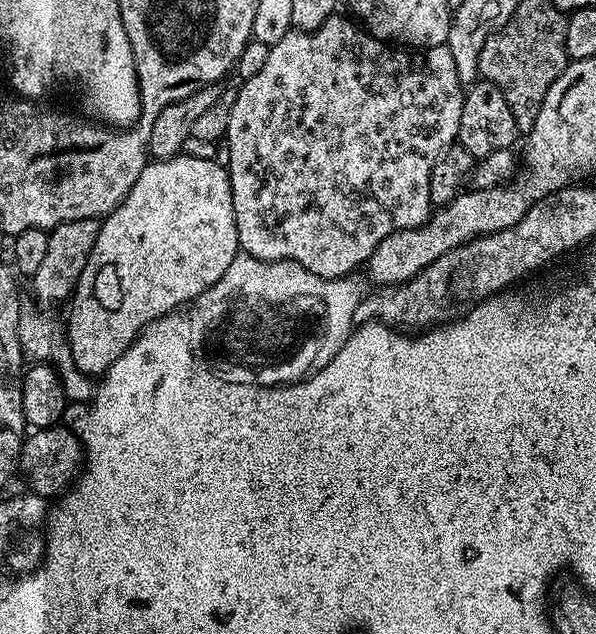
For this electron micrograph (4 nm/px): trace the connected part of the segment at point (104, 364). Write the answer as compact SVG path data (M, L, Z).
M178 154L172 159L150 161L144 166L142 173L138 173L138 181L134 181L130 193L126 193L126 197L120 204L108 215L104 216L98 229L98 241L94 241L94 245L90 249L86 269L82 269L82 277L78 277L76 290L72 292L70 302L67 304L67 307L69 307L68 327L66 323L66 342L77 369L84 375L89 377L103 376L104 372L110 369L110 365L114 365L114 361L118 361L118 357L122 357L122 353L126 353L128 346L139 337L145 327L148 327L155 319L160 319L163 315L168 315L177 308L182 308L191 303L204 290L214 286L215 282L229 268L230 261L234 260L234 257L240 251L238 229L234 221L232 186L228 180L228 169L227 166L221 164L219 167L217 163L215 158L199 160L198 157L183 154Z

